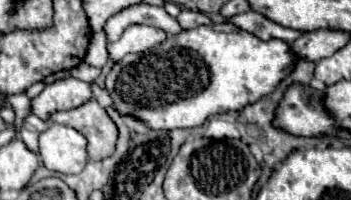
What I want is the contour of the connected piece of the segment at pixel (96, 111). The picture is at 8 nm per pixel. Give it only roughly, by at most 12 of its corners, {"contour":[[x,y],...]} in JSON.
{"contour":[[94,99],[50,113],[80,131],[94,161],[114,153],[116,125]]}

